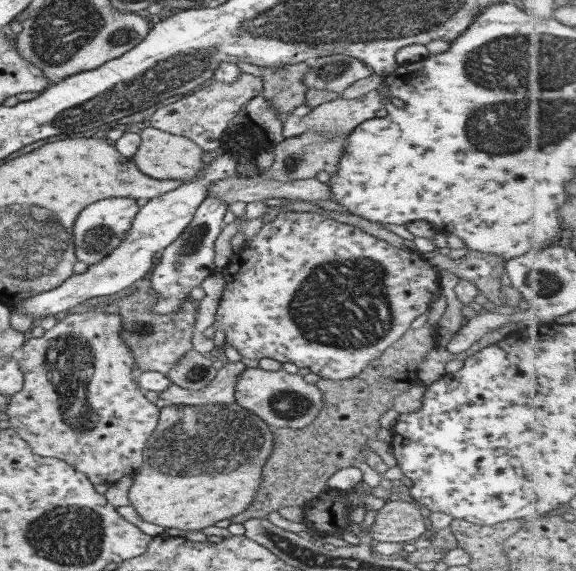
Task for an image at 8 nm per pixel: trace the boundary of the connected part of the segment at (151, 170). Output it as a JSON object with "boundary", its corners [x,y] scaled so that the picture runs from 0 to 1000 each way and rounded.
{"boundary":[[[264,221],[240,229],[245,240],[245,250],[240,256],[240,264],[231,273],[229,280],[247,305],[264,312],[288,317],[335,317],[344,303],[352,303],[354,275],[352,261],[325,240],[302,236],[290,229],[278,229]]]}

